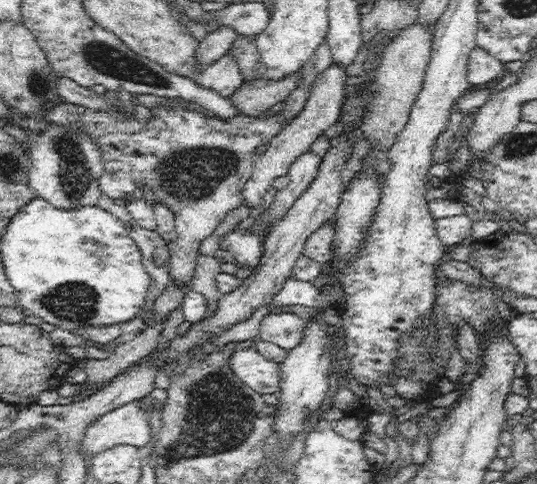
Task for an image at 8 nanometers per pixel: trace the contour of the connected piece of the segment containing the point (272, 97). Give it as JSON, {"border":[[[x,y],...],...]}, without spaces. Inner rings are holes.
{"border":[[[298,71],[276,80],[264,79],[264,77],[244,80],[240,88],[230,96],[230,101],[234,103],[240,114],[257,117],[276,102],[284,102],[298,86],[300,76],[302,73]]]}

